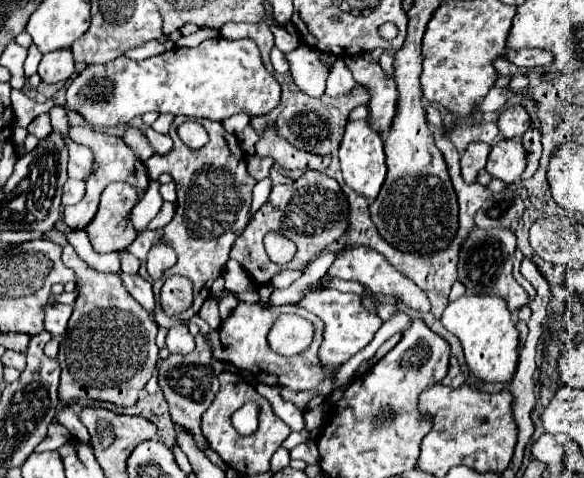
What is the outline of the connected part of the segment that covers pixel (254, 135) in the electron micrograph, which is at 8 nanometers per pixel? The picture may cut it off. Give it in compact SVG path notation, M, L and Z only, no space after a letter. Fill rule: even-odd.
M247 125L245 129L243 129L243 133L241 133L241 149L247 153L247 155L253 155L255 153L255 143L257 143L257 139L259 139L259 133L251 127L251 125Z

